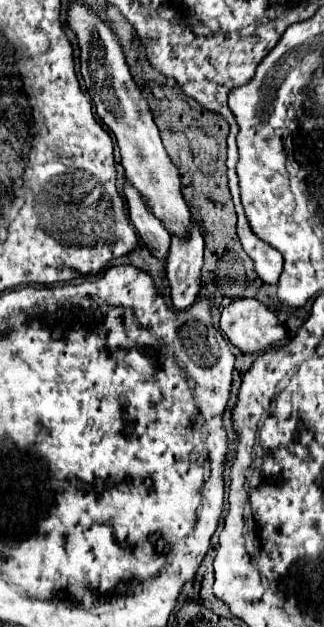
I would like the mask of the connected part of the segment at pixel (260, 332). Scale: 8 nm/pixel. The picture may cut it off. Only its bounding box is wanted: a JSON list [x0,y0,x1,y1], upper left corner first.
[220,297,286,353]

